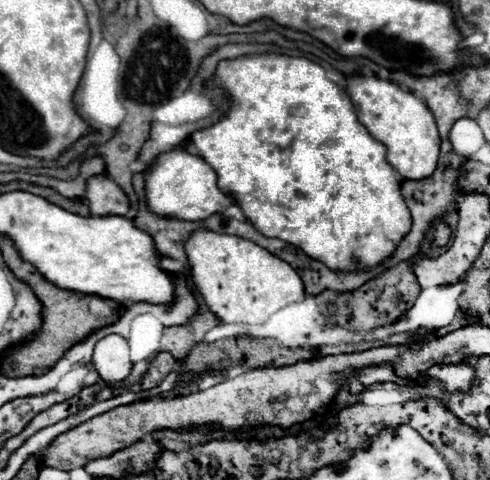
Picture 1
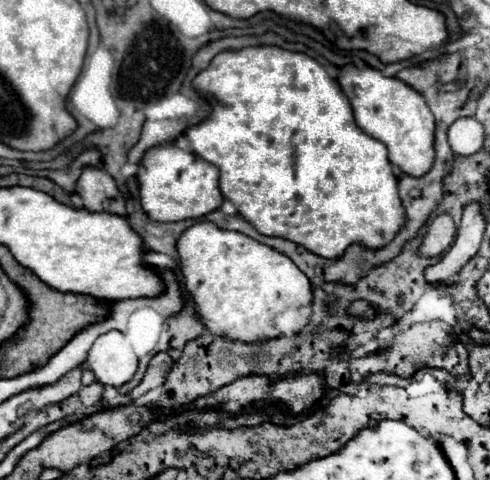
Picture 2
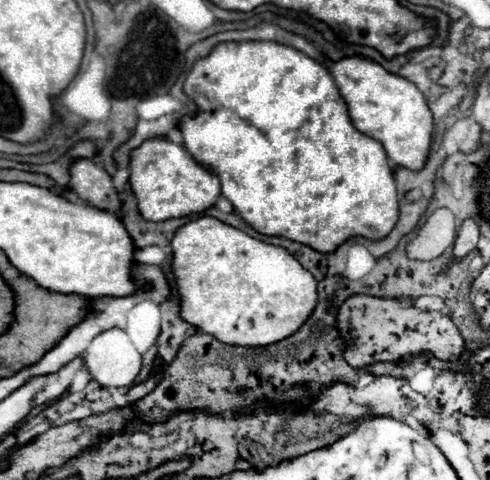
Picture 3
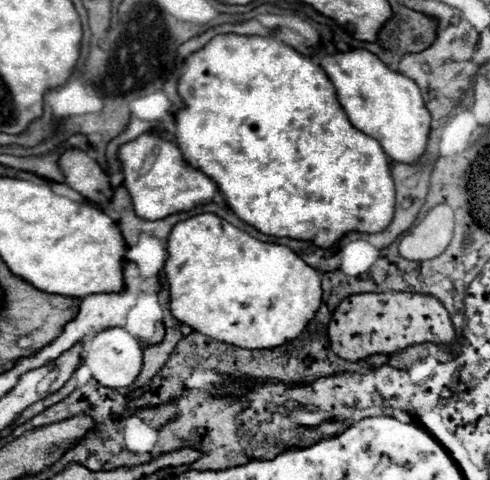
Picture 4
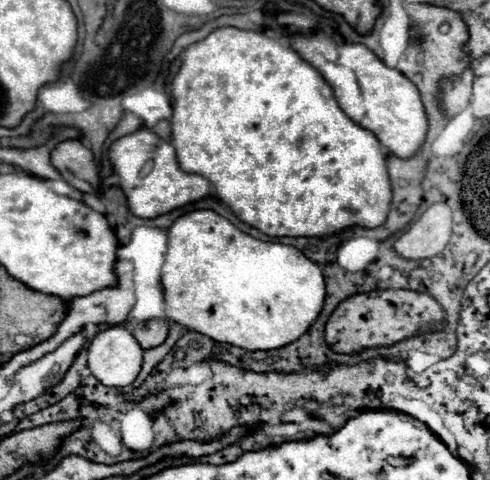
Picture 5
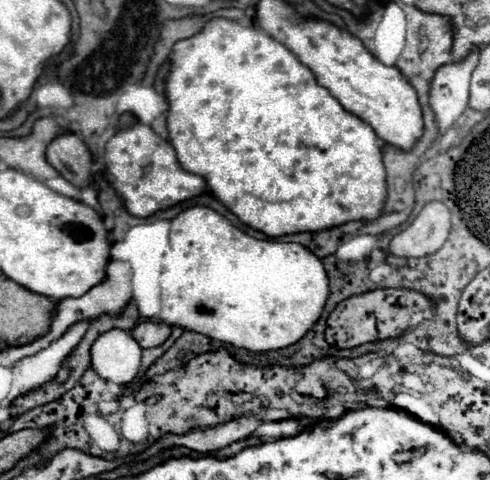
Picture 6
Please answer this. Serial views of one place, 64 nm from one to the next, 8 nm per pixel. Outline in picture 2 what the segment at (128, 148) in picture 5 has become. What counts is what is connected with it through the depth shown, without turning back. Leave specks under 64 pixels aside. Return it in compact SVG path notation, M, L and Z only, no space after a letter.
M174 142L152 146L144 152L136 172L140 188L140 204L150 220L176 222L186 218L202 218L220 208L222 194L218 188L218 168L200 160L192 152L180 150Z

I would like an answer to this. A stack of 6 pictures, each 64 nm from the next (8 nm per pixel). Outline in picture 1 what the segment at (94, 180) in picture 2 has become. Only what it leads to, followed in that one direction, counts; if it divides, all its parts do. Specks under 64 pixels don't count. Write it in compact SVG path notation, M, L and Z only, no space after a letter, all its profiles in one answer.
M106 174L90 176L86 180L86 200L90 206L90 214L94 216L126 216L130 208L130 202L122 188L116 182L112 182Z

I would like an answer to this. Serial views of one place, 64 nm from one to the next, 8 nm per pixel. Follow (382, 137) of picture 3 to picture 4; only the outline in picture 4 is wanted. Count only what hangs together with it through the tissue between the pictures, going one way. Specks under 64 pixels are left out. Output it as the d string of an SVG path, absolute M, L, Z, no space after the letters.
M316 48L314 56L320 58L320 66L332 80L346 116L358 130L376 138L390 160L412 164L412 160L420 158L428 142L430 112L424 108L420 88L414 80L390 70L378 56L364 48L348 52L326 52L324 48Z

